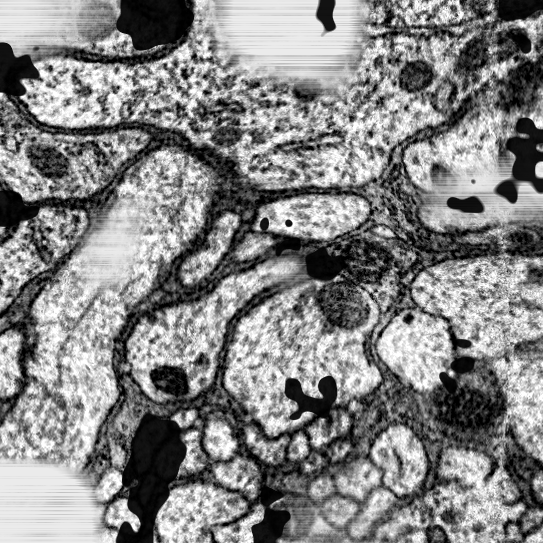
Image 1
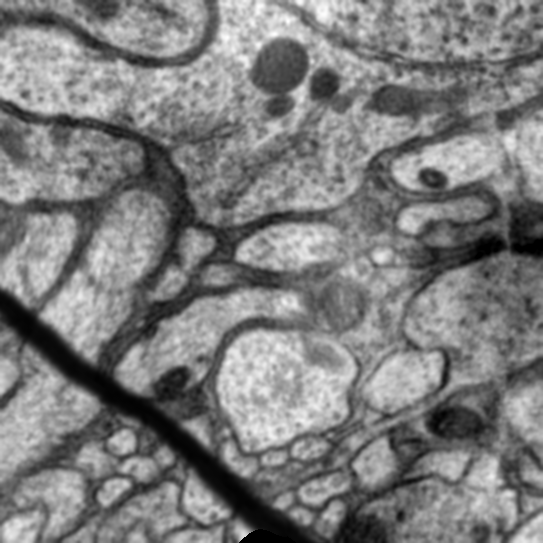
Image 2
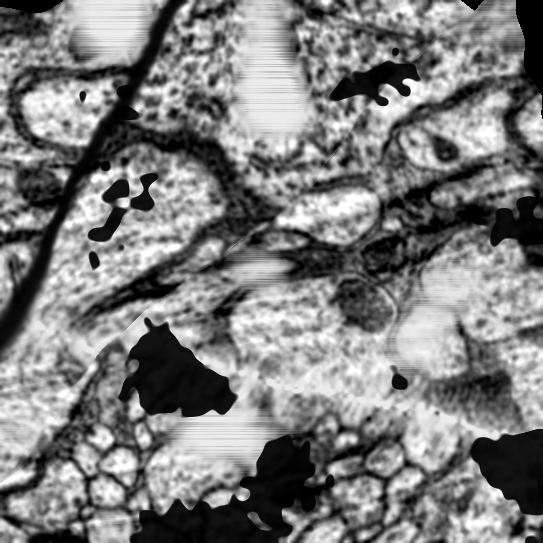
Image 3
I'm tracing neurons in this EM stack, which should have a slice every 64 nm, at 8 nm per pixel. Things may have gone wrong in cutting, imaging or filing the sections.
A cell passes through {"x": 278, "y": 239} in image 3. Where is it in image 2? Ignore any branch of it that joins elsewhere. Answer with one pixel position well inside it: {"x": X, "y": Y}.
{"x": 217, "y": 275}

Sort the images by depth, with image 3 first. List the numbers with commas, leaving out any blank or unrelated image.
3, 1, 2

